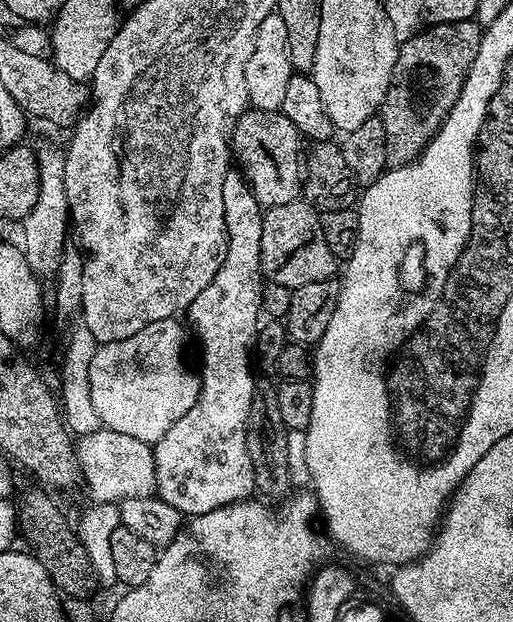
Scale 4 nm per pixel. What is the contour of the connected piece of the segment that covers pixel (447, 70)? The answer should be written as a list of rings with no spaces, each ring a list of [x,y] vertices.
[[[475,19],[433,24],[398,47],[392,81],[378,109],[386,126],[388,158],[393,165],[411,164],[438,134],[444,119],[458,102],[464,80],[478,54],[482,28]]]

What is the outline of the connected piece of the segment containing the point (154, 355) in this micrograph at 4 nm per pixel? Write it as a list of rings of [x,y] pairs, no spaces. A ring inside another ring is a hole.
[[[179,319],[150,322],[130,338],[99,345],[90,362],[90,398],[103,427],[130,434],[155,446],[162,434],[194,406],[200,393],[200,377],[184,361],[184,328]]]

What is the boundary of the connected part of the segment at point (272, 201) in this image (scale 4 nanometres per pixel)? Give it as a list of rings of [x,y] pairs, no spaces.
[[[249,107],[236,120],[231,145],[235,163],[241,164],[242,175],[261,206],[269,209],[301,199],[306,140],[283,112],[263,112],[261,108]]]

